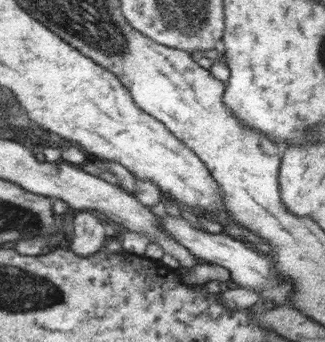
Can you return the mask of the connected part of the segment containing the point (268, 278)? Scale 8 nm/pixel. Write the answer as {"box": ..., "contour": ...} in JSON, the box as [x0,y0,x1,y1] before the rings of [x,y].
{"box":[157,217,291,307],"contour":[[[157,217],[159,225],[161,225],[161,233],[169,233],[179,245],[183,245],[193,257],[199,258],[202,263],[214,263],[225,267],[230,271],[231,288],[243,288],[245,290],[253,290],[260,295],[260,300],[272,301],[275,307],[287,306],[288,297],[290,297],[291,285],[289,283],[281,283],[277,279],[276,269],[268,256],[258,253],[251,244],[241,240],[234,239],[225,234],[211,234],[203,229],[195,229],[196,225],[191,225],[189,221],[183,218]]]}

